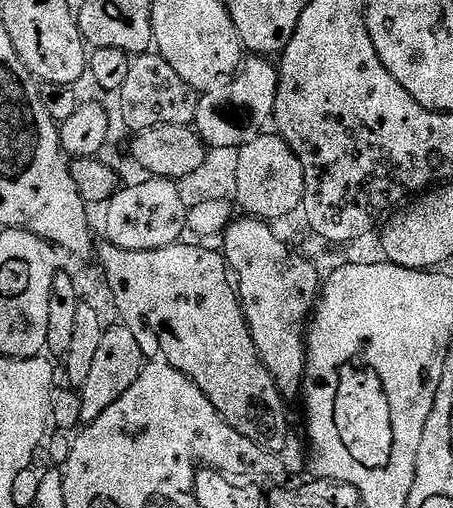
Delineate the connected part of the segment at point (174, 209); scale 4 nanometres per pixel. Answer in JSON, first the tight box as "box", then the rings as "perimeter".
{"box":[105,179,188,251],"perimeter":[[[142,179],[139,185],[130,185],[119,188],[113,199],[105,206],[106,212],[106,237],[105,240],[111,245],[127,249],[128,251],[152,251],[163,249],[169,245],[177,245],[183,240],[182,233],[187,232],[186,215],[188,201],[182,198],[179,186],[173,181],[165,179]]]}

